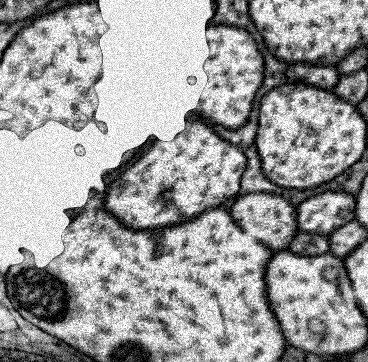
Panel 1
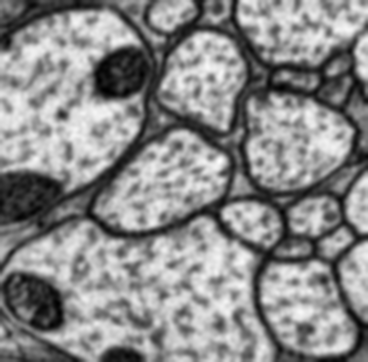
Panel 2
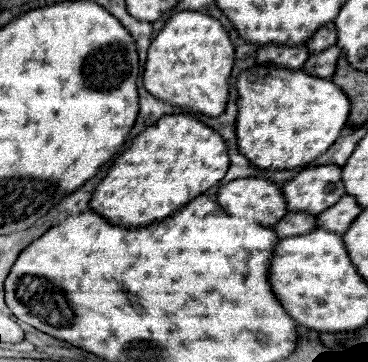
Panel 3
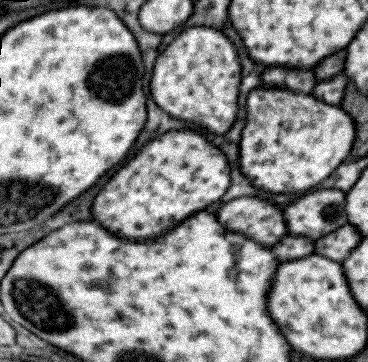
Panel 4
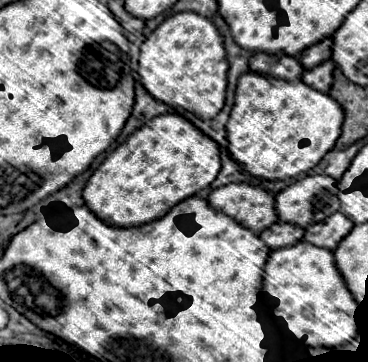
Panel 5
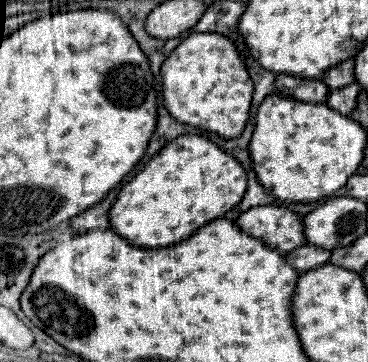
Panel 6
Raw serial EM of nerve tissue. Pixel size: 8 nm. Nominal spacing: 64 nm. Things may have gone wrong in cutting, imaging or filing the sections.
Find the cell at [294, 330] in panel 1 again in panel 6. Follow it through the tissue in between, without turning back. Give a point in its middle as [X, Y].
[331, 311]

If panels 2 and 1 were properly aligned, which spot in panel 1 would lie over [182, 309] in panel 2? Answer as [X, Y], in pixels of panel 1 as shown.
[196, 304]

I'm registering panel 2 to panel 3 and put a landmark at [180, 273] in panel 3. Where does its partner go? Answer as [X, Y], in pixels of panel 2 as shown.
[174, 287]

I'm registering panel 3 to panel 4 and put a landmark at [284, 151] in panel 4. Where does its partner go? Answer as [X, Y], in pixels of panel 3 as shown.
[278, 128]

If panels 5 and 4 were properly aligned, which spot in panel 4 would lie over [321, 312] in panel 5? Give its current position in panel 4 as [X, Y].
[334, 324]

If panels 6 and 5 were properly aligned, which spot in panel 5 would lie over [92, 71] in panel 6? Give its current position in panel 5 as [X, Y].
[65, 52]

